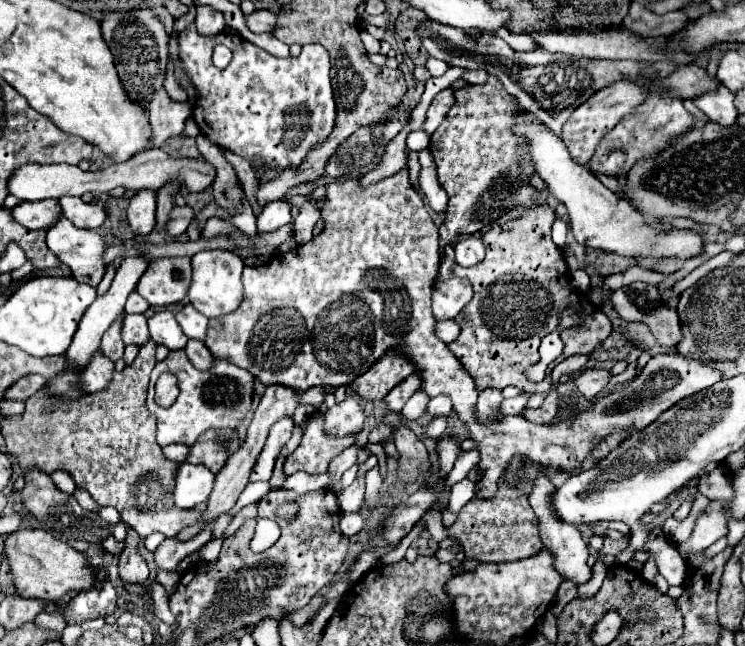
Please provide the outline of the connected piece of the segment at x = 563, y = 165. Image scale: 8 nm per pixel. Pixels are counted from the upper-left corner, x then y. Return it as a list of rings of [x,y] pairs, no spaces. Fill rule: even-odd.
[[[520,119],[514,125],[514,133],[522,137],[528,147],[530,155],[536,167],[536,173],[546,181],[552,195],[566,205],[570,215],[570,227],[580,245],[592,247],[592,249],[604,249],[614,251],[624,257],[694,257],[700,255],[704,249],[704,243],[696,231],[684,229],[684,231],[656,231],[646,227],[646,219],[624,199],[620,199],[616,193],[606,189],[586,165],[578,165],[572,161],[566,145],[562,139],[558,139],[542,121],[530,121]]]

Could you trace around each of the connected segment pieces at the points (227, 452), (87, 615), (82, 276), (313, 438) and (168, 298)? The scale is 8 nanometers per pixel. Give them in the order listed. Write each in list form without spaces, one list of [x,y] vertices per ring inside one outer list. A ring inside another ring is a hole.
[[[208,429],[198,437],[198,441],[190,447],[188,461],[200,463],[208,467],[212,473],[218,473],[218,469],[226,463],[226,459],[240,447],[238,433],[232,429]]]
[[[102,577],[90,591],[78,593],[72,601],[66,603],[62,615],[66,625],[82,625],[88,619],[108,617],[116,611],[116,591]]]
[[[64,215],[46,229],[48,249],[70,267],[72,277],[96,287],[106,271],[102,253],[108,247],[96,231],[74,227]]]
[[[308,417],[308,425],[302,433],[302,441],[290,457],[286,457],[284,473],[294,475],[298,471],[306,471],[312,475],[326,473],[330,461],[342,453],[342,449],[350,447],[358,433],[348,433],[346,437],[334,437],[324,431],[324,417]]]
[[[190,257],[150,259],[148,269],[140,277],[136,291],[152,307],[164,307],[164,305],[180,303],[188,291],[190,277],[192,277]]]

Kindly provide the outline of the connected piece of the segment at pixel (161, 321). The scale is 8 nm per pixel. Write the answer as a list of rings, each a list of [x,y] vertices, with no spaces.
[[[158,311],[154,317],[148,319],[148,329],[150,337],[158,345],[166,345],[168,349],[184,349],[188,337],[182,333],[178,321],[170,311]]]

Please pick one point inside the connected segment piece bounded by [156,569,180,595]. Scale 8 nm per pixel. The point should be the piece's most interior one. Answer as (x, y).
(169, 580)

